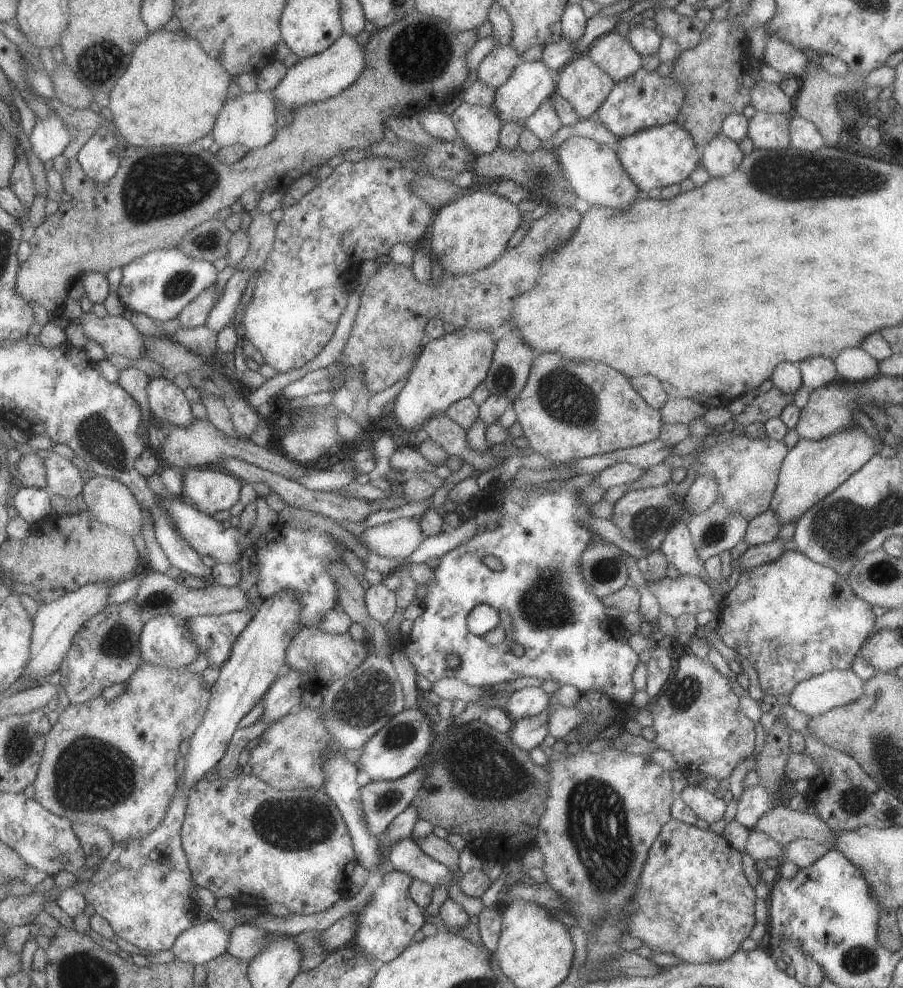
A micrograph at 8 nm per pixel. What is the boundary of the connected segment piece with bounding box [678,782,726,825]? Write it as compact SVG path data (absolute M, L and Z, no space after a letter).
M687 782L678 796L696 814L696 817L704 820L707 825L723 818L725 802L723 799L717 799L704 786Z

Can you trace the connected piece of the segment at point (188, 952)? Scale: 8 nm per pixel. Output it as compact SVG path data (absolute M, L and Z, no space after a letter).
M210 920L186 930L175 941L175 958L184 963L204 964L228 952L230 932Z

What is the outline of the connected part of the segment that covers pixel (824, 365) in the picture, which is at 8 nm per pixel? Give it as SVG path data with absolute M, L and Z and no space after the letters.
M813 356L797 363L801 374L802 385L810 391L817 387L833 383L838 379L838 372L831 358Z

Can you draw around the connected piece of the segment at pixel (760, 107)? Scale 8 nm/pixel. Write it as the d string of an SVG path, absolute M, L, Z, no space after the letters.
M763 80L756 81L751 86L750 106L755 111L765 113L792 114L793 100L789 99L778 84L771 84Z

